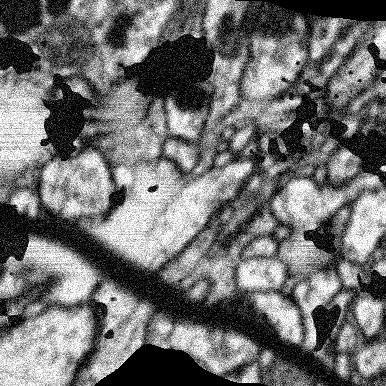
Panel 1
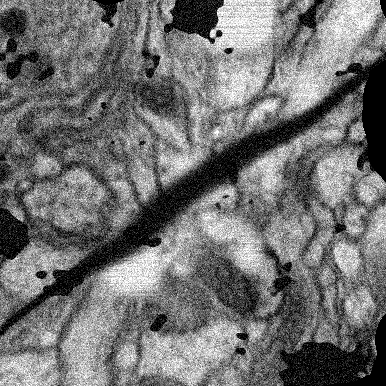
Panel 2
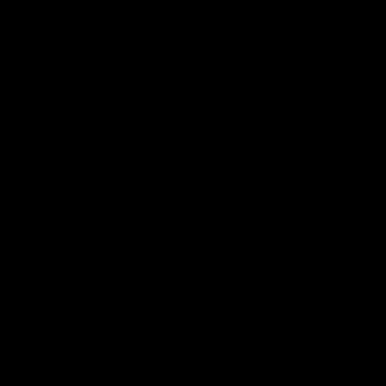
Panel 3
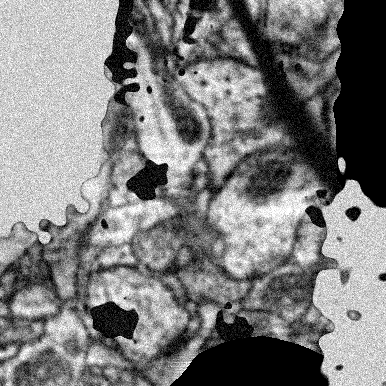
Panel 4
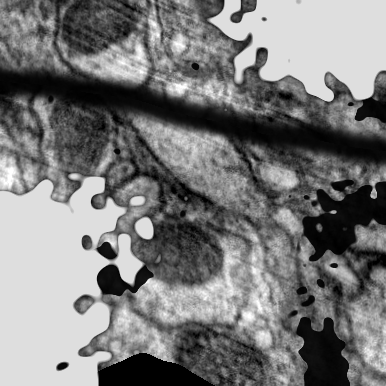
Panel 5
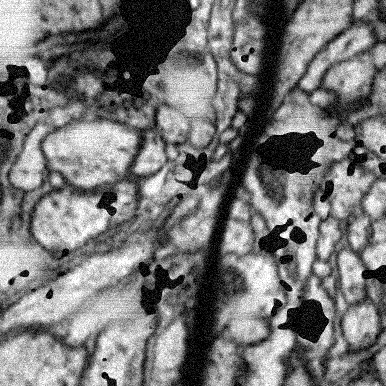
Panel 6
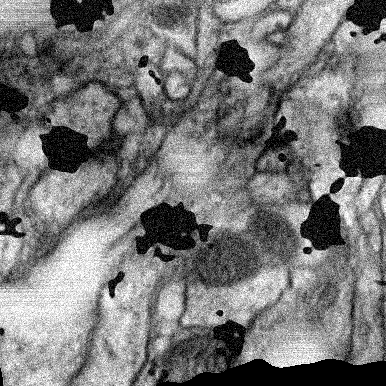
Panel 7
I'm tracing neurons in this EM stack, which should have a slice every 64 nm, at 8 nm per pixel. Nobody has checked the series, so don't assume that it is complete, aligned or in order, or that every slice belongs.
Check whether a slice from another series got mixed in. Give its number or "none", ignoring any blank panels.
4

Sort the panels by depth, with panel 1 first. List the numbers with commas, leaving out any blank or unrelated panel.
1, 2, 7, 6, 5

